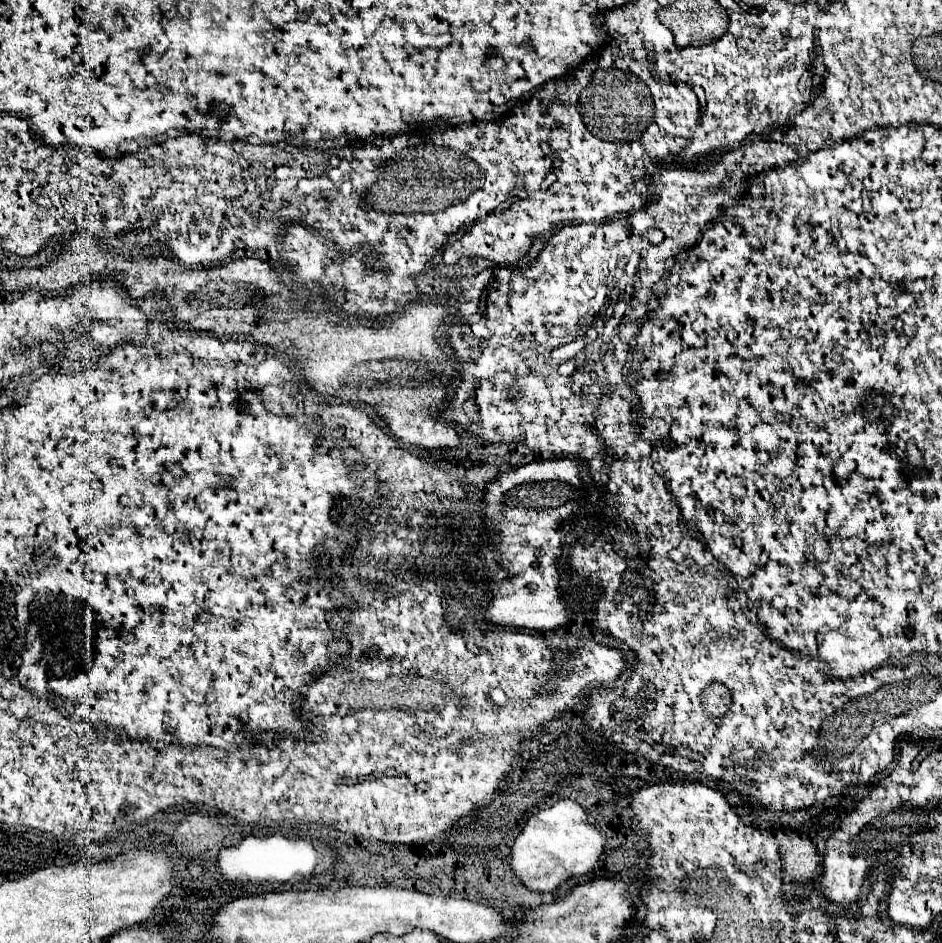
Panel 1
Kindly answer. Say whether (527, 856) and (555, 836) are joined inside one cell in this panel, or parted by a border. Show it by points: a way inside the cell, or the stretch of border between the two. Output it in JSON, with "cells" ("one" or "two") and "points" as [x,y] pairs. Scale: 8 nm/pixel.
{"cells":"one","points":[[541,849]]}

